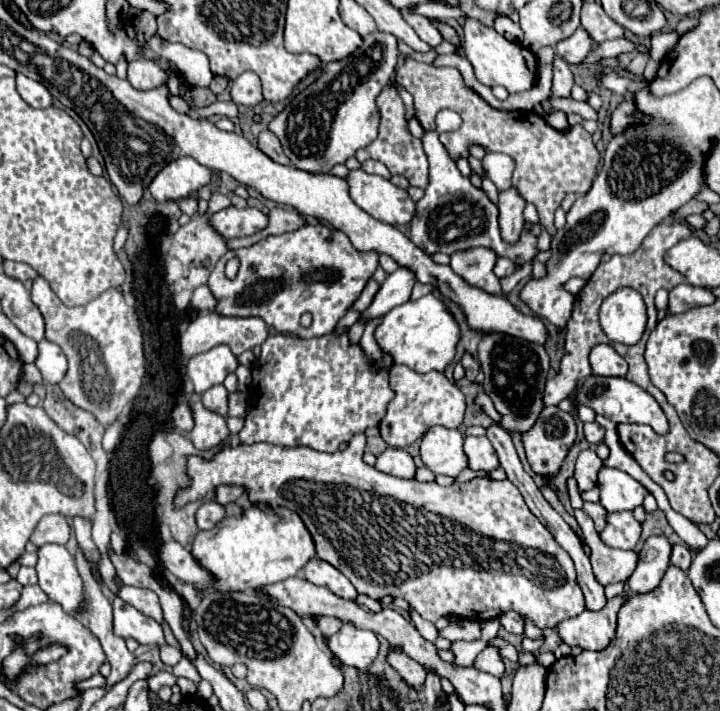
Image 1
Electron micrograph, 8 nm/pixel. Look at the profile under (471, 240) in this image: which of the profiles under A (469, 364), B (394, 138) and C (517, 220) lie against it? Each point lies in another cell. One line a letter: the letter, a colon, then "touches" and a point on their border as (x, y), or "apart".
A: apart
B: touches (427, 162)
C: touches (499, 230)

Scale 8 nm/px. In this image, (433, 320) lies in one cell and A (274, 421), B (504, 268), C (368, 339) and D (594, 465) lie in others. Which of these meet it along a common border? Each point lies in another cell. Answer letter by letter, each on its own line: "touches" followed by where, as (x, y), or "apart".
A: touches (391, 354)
B: apart
C: touches (375, 337)
D: apart

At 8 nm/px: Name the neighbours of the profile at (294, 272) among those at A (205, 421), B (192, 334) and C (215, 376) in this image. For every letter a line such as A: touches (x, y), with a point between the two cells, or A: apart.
A: apart
B: touches (245, 317)
C: apart

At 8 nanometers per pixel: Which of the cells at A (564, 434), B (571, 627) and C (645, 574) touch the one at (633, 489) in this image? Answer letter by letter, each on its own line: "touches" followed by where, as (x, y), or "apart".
A: apart
B: apart
C: apart

